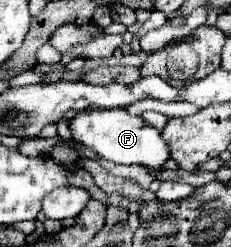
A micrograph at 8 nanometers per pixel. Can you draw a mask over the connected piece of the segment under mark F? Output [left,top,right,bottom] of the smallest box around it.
[69,109,169,169]

